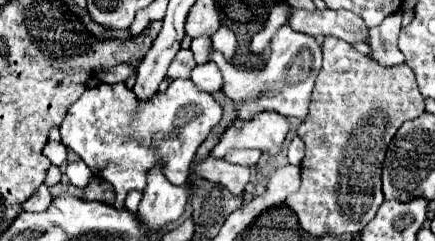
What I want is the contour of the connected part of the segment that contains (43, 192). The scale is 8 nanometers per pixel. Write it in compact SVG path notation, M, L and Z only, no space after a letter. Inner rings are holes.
M43 184L43 186L39 186L39 190L23 204L23 210L27 210L27 212L43 212L43 210L47 210L47 206L51 204L51 194L49 194L49 188Z

